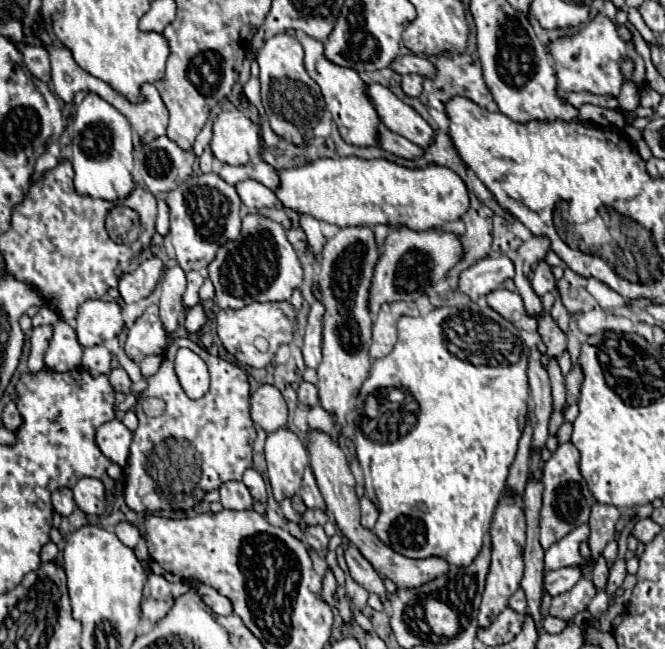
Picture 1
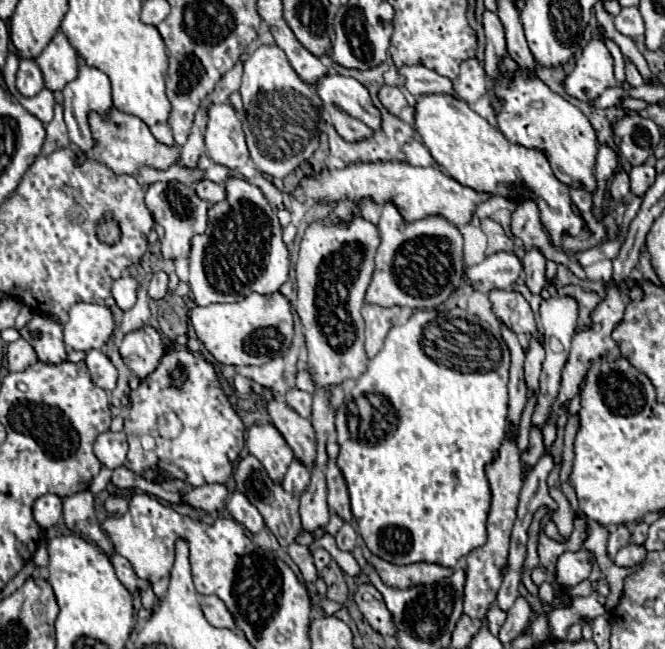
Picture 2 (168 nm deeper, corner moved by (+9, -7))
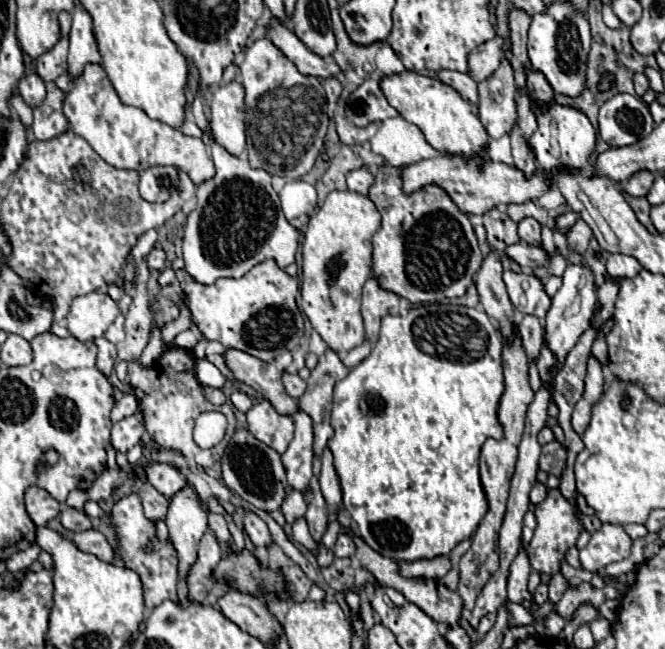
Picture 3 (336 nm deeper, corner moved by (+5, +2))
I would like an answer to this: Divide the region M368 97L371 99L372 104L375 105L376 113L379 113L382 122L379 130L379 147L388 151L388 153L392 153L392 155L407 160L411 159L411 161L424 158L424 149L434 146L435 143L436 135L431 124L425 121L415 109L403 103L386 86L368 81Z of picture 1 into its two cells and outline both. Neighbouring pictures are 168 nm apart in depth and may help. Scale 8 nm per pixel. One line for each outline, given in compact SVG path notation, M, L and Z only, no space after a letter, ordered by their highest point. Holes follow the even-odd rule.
M368 81L368 97L375 105L376 113L379 113L382 126L423 150L434 146L436 135L431 124L386 86Z
M384 126L380 127L379 130L379 144L380 148L396 155L397 157L402 157L403 159L420 159L424 158L425 151L419 145L411 143L405 137L400 137L397 133L392 133L390 129Z

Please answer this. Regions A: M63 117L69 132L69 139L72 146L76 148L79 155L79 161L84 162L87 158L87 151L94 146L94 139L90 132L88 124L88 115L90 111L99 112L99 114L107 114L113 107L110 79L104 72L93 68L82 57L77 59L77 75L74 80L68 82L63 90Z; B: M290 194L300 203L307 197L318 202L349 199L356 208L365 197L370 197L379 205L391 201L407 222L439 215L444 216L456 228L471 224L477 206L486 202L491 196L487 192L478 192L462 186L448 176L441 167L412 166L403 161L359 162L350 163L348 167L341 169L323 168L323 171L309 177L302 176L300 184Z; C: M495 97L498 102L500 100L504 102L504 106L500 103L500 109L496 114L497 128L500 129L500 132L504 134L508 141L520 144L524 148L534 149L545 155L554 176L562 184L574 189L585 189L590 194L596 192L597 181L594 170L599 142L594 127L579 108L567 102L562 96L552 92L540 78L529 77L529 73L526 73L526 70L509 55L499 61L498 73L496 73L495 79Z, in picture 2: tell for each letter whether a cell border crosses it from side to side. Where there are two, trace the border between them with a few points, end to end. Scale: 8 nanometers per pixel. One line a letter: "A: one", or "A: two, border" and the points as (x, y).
A: one
B: one
C: one

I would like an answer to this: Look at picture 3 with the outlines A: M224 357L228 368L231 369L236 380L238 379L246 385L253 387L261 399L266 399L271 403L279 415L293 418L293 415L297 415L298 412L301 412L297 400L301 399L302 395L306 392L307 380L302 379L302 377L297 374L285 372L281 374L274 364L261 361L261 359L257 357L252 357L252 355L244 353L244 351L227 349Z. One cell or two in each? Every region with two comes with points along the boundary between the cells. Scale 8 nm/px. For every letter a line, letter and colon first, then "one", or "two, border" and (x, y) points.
A: two, border (281, 374), (283, 387), (291, 396), (297, 399)

